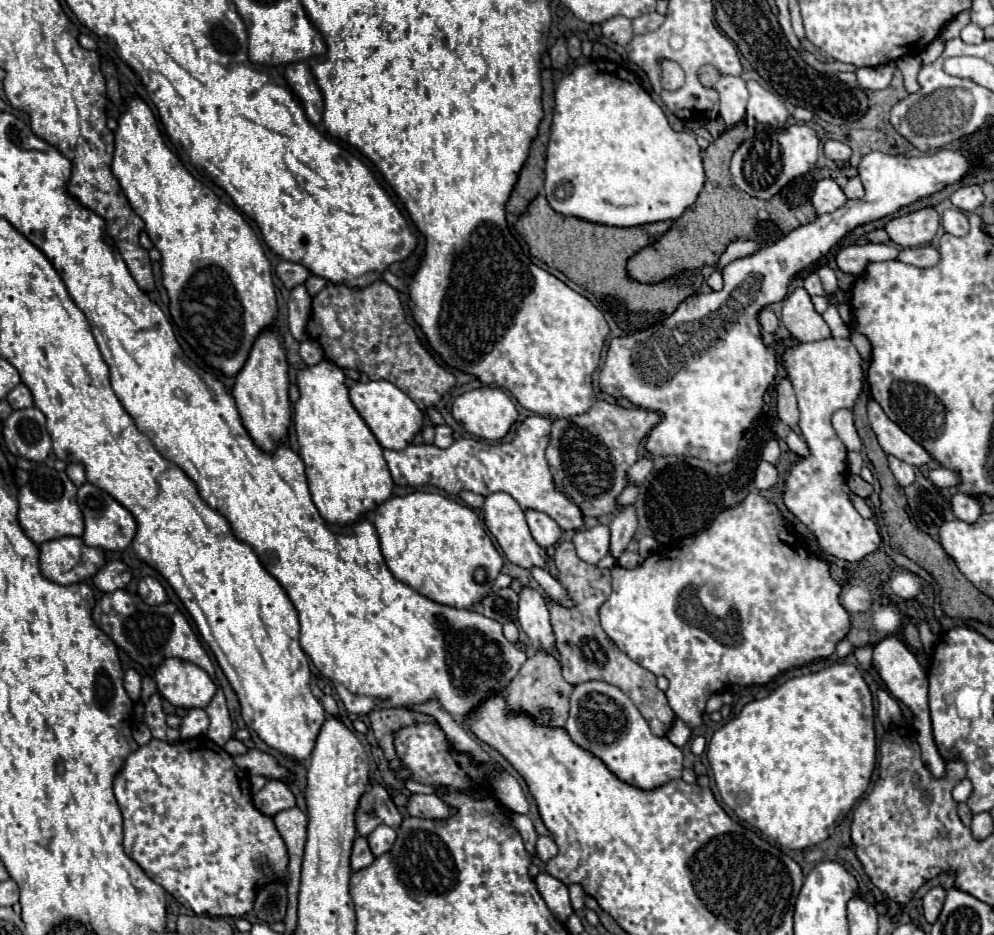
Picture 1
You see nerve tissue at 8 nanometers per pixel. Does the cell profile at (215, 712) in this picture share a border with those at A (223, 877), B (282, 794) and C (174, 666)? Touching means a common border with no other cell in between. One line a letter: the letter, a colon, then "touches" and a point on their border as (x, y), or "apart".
A: touches (214, 742)
B: apart
C: touches (212, 698)

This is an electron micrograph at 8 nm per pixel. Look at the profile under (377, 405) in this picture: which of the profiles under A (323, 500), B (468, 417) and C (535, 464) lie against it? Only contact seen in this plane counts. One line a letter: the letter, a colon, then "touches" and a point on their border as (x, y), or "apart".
A: touches (363, 419)
B: apart
C: touches (401, 449)

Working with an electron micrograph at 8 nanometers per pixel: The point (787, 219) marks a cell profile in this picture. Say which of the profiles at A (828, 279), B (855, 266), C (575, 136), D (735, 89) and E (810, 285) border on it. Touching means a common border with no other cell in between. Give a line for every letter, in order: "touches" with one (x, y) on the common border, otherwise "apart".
A: apart
B: apart
C: touches (700, 190)
D: touches (736, 124)
E: apart

